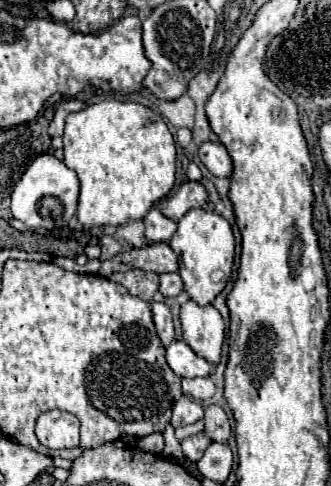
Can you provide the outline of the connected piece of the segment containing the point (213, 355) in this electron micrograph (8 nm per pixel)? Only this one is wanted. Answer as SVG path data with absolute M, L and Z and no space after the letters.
M192 301L182 305L180 323L184 341L192 347L196 355L216 365L220 361L220 349L224 341L224 319L212 307L200 307Z

